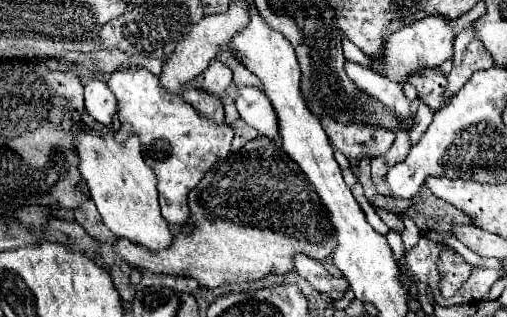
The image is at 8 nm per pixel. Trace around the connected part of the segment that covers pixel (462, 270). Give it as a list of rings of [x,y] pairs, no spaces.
[[[445,248],[439,256],[439,272],[441,272],[441,294],[443,296],[453,296],[457,288],[469,278],[473,266],[467,264],[461,256],[457,256],[451,248]]]

